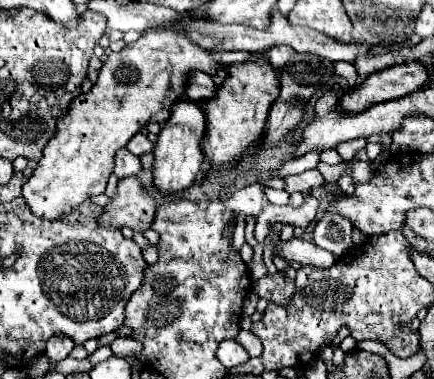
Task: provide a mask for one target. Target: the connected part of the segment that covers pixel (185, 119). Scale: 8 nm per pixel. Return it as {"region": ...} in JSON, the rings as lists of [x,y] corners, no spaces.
{"region":[[[179,100],[179,104],[175,104],[175,108],[171,108],[171,118],[163,124],[157,142],[155,142],[155,162],[153,162],[153,184],[165,192],[177,192],[177,190],[185,190],[189,188],[195,178],[197,172],[201,170],[201,164],[205,160],[203,150],[201,150],[201,140],[205,136],[205,114],[201,110],[201,106],[197,102],[191,100]]]}

